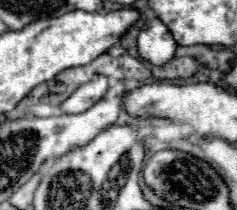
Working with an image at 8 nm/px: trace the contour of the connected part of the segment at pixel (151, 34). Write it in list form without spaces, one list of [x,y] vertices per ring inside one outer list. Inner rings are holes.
[[[158,18],[146,20],[138,36],[140,58],[150,64],[162,66],[174,56],[174,50],[176,50],[176,40],[172,38],[170,30]]]

